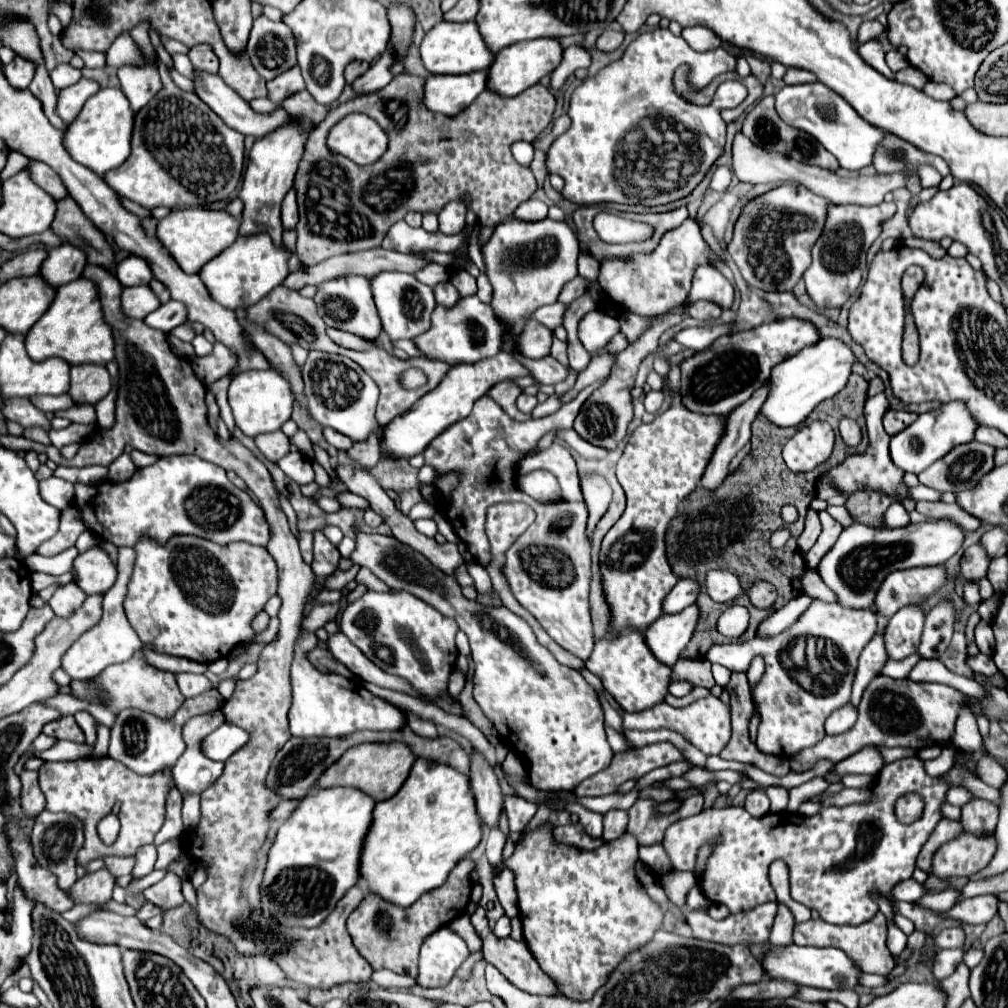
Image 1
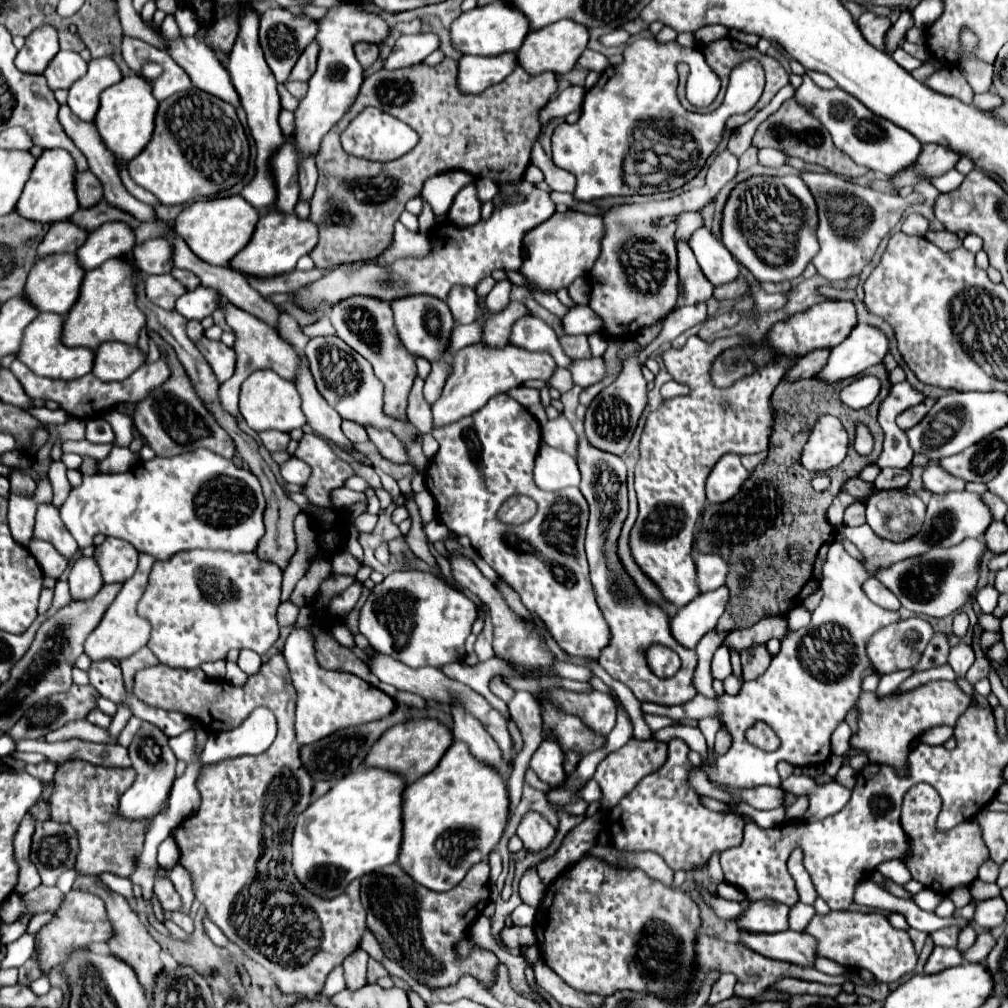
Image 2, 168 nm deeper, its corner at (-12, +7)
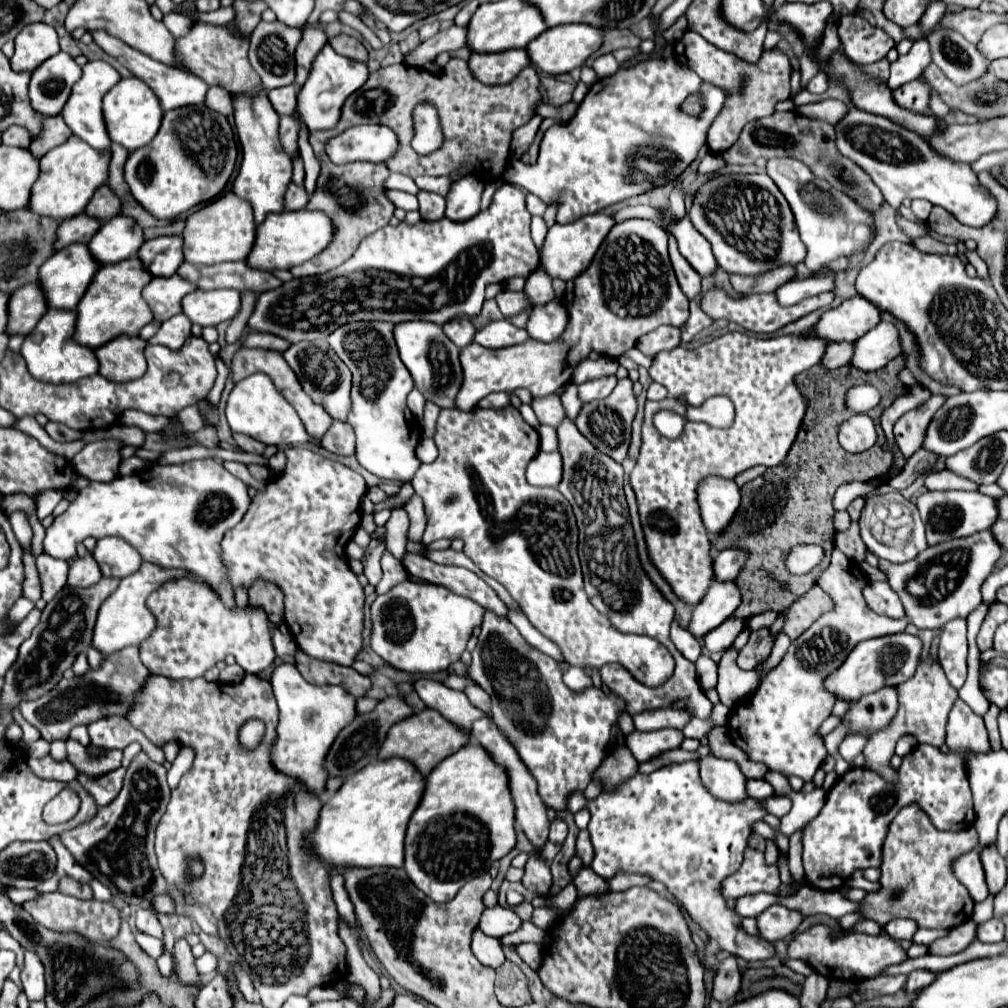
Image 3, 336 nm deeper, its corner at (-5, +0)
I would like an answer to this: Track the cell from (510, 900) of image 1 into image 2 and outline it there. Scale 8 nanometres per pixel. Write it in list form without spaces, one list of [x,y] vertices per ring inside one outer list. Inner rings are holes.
[[[534,866],[528,868],[520,878],[520,898],[522,898],[522,902],[536,908],[540,904],[544,892],[546,892],[546,886],[542,884],[536,868]]]

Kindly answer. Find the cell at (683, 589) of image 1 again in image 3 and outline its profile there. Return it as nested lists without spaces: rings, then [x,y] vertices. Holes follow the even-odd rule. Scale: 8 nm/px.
[[[723,549],[715,557],[715,577],[717,581],[733,581],[743,565],[747,563],[747,553],[743,549]]]

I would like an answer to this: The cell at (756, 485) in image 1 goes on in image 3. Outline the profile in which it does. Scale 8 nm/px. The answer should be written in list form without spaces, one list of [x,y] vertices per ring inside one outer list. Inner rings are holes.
[[[899,355],[897,359],[893,359],[883,369],[871,371],[871,373],[851,369],[851,365],[843,367],[843,369],[833,369],[833,371],[827,371],[821,365],[815,365],[815,367],[807,369],[805,373],[801,373],[795,379],[799,389],[809,397],[809,409],[805,413],[801,431],[797,435],[797,443],[793,443],[793,447],[791,447],[791,451],[789,451],[789,455],[787,455],[787,459],[783,463],[779,463],[775,467],[769,467],[763,475],[759,475],[757,479],[743,485],[743,489],[741,489],[741,497],[743,497],[741,509],[737,511],[731,525],[713,541],[715,549],[741,547],[741,549],[749,551],[749,561],[747,561],[747,565],[743,567],[743,571],[737,577],[737,585],[743,591],[743,601],[737,607],[737,611],[733,613],[733,617],[747,619],[747,617],[753,617],[753,615],[759,615],[759,613],[765,613],[765,611],[777,611],[779,613],[783,607],[789,607],[797,597],[807,593],[815,585],[821,571],[829,565],[829,557],[831,557],[831,551],[833,551],[833,537],[835,537],[835,529],[833,529],[833,495],[835,495],[837,487],[843,485],[843,483],[851,483],[851,481],[879,479],[879,477],[887,475],[887,469],[891,469],[891,461],[893,461],[891,451],[881,449],[881,441],[877,441],[875,447],[871,447],[871,449],[867,449],[863,453],[855,453],[855,455],[847,453],[839,445],[839,441],[837,441],[839,425],[853,415],[853,411],[849,407],[845,407],[845,395],[855,385],[873,385],[873,387],[879,389],[881,403],[875,409],[869,411],[869,417],[877,423],[877,431],[879,431],[879,417],[881,417],[883,409],[887,409],[887,405],[891,405],[895,401],[895,397],[901,397],[907,391],[907,387],[899,381],[899,371],[903,367],[905,367],[905,355]],[[761,477],[763,477],[763,481],[761,481]],[[805,493],[807,493],[807,497],[805,497]],[[799,543],[801,545],[803,543],[821,545],[825,549],[825,559],[805,575],[791,575],[787,571],[787,567],[785,567],[785,557],[787,557],[789,549],[799,545]],[[783,581],[791,583],[791,585],[787,589],[783,589]]]

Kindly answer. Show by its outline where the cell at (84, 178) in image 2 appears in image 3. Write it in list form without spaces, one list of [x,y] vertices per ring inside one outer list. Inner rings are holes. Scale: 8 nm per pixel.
[[[103,185],[101,189],[97,189],[97,193],[93,195],[91,203],[85,209],[87,215],[91,215],[99,221],[109,221],[109,219],[117,217],[119,211],[121,211],[121,201],[109,185]]]

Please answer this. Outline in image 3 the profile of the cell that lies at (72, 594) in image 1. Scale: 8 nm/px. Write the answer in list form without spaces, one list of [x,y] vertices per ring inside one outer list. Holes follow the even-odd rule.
[[[87,551],[83,557],[75,557],[69,569],[69,585],[75,587],[89,587],[101,579],[101,571],[93,555]]]

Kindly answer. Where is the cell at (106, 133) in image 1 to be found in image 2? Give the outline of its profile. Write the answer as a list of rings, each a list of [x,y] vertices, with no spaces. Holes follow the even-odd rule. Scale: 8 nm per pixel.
[[[136,74],[122,78],[118,84],[106,88],[100,94],[100,108],[94,118],[94,124],[102,136],[102,142],[106,142],[106,148],[114,154],[118,170],[122,164],[138,156],[144,150],[144,146],[150,142],[156,108],[158,108],[158,100],[152,96],[150,84]]]

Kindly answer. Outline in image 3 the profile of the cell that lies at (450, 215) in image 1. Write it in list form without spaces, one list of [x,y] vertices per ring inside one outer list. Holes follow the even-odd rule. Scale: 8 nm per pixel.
[[[463,177],[457,183],[451,185],[449,193],[447,193],[447,209],[445,209],[445,217],[451,221],[467,221],[471,217],[475,217],[481,209],[481,193],[483,193],[483,183],[475,177]]]

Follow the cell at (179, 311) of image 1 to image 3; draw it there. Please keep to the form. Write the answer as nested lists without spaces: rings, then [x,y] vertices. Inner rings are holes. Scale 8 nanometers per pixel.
[[[195,289],[183,297],[183,313],[197,325],[219,325],[239,311],[241,299],[235,289]]]

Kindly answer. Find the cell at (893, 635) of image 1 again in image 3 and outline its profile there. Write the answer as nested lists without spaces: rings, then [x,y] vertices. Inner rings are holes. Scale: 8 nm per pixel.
[[[895,633],[895,635],[885,635],[877,639],[867,639],[859,643],[839,665],[839,669],[831,671],[825,679],[825,689],[829,693],[835,693],[837,699],[843,701],[859,701],[859,697],[875,693],[883,687],[895,687],[903,681],[907,681],[917,665],[919,665],[919,653],[921,653],[921,639],[909,633]]]

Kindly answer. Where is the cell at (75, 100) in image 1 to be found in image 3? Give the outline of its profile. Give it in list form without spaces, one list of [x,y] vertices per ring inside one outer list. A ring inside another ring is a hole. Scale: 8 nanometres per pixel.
[[[89,61],[85,67],[83,67],[83,77],[73,85],[73,93],[63,109],[63,119],[67,121],[69,129],[73,131],[73,135],[81,137],[83,141],[87,141],[93,149],[97,151],[105,151],[109,149],[111,145],[111,139],[107,135],[107,129],[105,129],[105,119],[103,119],[103,109],[101,109],[101,99],[103,95],[121,81],[121,75],[105,61]]]

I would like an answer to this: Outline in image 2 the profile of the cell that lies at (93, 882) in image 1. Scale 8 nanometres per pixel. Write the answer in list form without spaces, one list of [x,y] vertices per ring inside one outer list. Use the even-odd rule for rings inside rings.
[[[98,892],[98,896],[104,900],[106,904],[106,910],[108,910],[108,918],[114,926],[114,938],[108,942],[110,944],[110,952],[122,960],[126,960],[138,974],[140,982],[144,984],[146,988],[146,994],[148,994],[148,1000],[150,1000],[150,994],[152,994],[152,986],[154,986],[154,978],[156,974],[164,968],[162,960],[160,960],[160,946],[158,942],[150,936],[146,924],[138,918],[138,914],[130,908],[130,902],[128,898],[124,898],[122,894],[116,894],[116,892]]]

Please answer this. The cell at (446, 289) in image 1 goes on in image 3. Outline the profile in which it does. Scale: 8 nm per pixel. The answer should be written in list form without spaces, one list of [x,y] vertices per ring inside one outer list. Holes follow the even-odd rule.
[[[469,319],[449,321],[449,323],[443,325],[443,331],[445,331],[445,335],[447,335],[451,341],[455,341],[455,345],[457,345],[459,349],[467,347],[467,345],[473,341],[473,337],[475,337],[475,327],[473,327],[473,323],[471,323]]]

